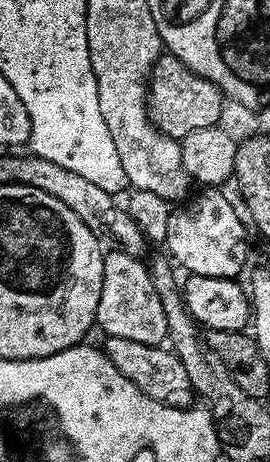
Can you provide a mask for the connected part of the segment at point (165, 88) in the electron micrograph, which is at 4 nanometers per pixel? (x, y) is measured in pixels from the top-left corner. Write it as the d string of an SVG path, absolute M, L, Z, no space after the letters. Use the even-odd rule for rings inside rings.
M170 54L160 55L151 67L151 78L147 81L147 114L166 136L182 142L193 130L214 128L223 116L225 97L213 82L202 80L196 72L189 70L185 62Z

